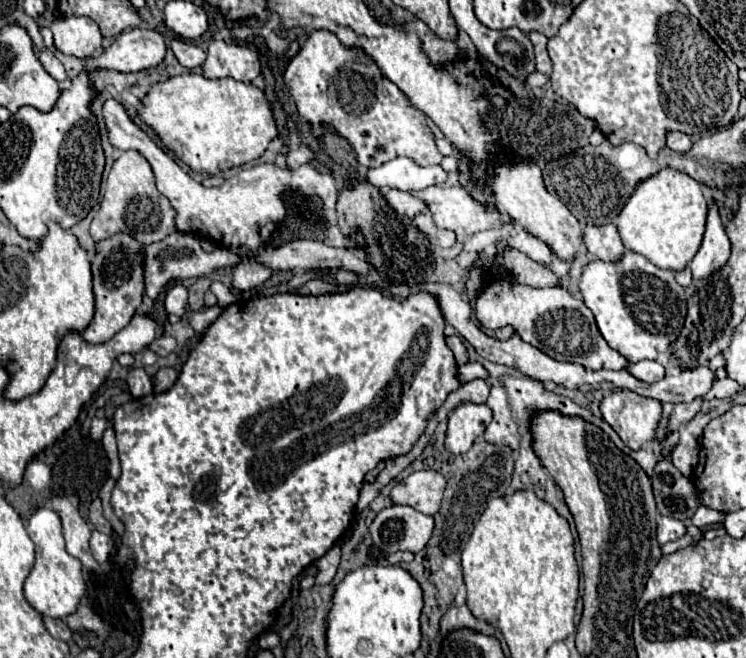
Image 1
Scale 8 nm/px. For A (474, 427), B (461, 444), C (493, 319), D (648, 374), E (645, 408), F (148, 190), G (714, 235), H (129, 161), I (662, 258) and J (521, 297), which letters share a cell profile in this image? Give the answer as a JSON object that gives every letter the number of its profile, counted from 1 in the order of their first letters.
{"A":1,"B":1,"C":2,"D":3,"E":4,"F":5,"G":6,"H":5,"I":7,"J":2}

